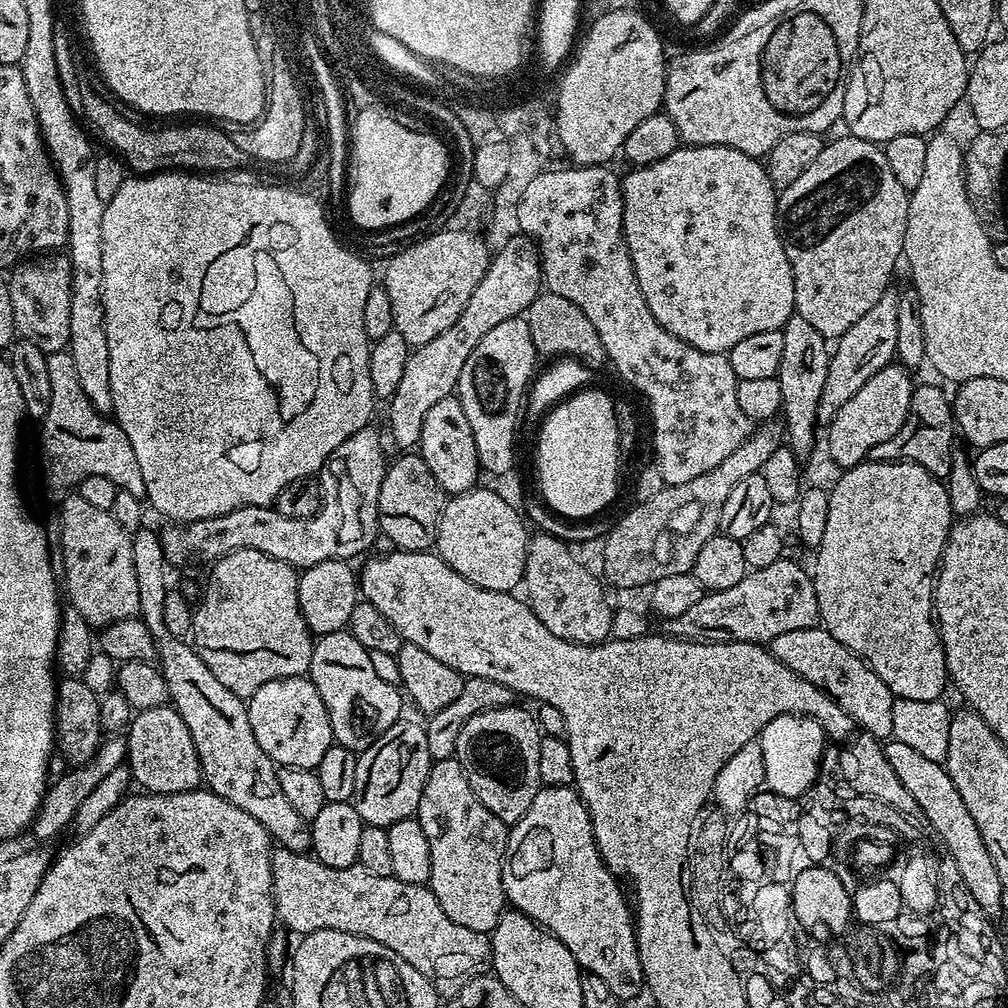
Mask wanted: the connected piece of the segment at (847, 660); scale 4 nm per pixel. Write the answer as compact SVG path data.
M823 626L778 634L778 638L771 642L770 651L778 662L790 666L794 674L823 690L851 718L857 729L865 728L869 737L880 742L893 735L896 697L890 686L874 674L872 667L861 656L855 656L849 648L842 646L842 642L838 642L838 638L834 638L834 634L827 632Z

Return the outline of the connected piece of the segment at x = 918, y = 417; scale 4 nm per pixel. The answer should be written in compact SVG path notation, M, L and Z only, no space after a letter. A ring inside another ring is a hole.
M917 383L912 390L910 410L906 414L906 422L894 438L882 442L882 446L874 446L868 452L868 460L872 462L891 462L908 460L912 464L930 470L939 480L947 481L951 472L951 456L957 447L958 432L952 418L952 401L949 393L944 393L936 384Z

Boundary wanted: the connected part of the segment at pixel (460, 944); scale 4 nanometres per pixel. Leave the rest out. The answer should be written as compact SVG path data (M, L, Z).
M279 846L272 849L272 900L276 903L276 914L279 923L285 924L295 934L313 932L319 928L342 930L362 938L370 938L406 958L418 974L422 974L436 987L441 997L453 996L466 982L485 975L492 966L492 942L485 933L466 930L458 922L446 918L446 910L438 906L431 887L422 884L402 882L396 876L379 876L370 874L359 863L345 868L331 868L318 862L315 856L295 852Z

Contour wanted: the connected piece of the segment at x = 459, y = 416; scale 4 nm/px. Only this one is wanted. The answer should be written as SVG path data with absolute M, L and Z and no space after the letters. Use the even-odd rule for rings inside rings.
M455 395L442 398L422 418L422 430L418 454L430 466L430 474L446 494L470 492L477 487L479 476L482 476L478 446L474 446L474 430L470 430L470 421L466 419L466 410Z

